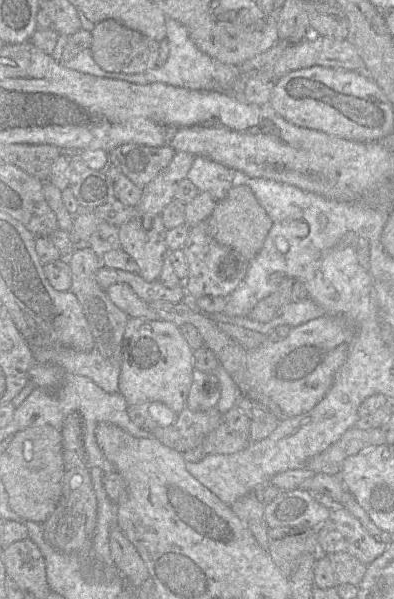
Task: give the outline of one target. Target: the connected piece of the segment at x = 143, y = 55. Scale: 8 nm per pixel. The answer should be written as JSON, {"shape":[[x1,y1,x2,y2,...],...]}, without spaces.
{"shape":[[106,19,96,23,91,38,92,57,104,71,138,74,156,68,159,42,127,28,116,20]]}

